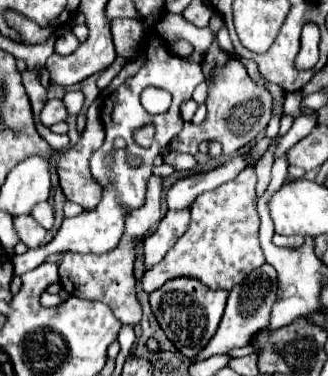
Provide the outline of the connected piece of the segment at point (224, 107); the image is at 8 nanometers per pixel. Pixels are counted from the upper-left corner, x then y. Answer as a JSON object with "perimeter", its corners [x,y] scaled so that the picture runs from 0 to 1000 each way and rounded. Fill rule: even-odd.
{"perimeter":[[[649,104],[643,125],[631,130],[613,184],[625,199],[625,221],[637,231],[637,269],[631,269],[637,301],[613,332],[588,332],[570,322],[552,348],[552,364],[540,359],[540,386],[527,370],[521,396],[540,407],[576,407],[595,418],[601,386],[625,370],[649,370],[649,375],[674,380],[680,412],[723,407],[741,386],[765,380],[784,354],[808,348],[808,338],[820,327],[820,247],[808,242],[808,231],[765,215],[765,205],[753,199],[753,184],[729,162],[704,157],[668,125],[662,104]]]}

